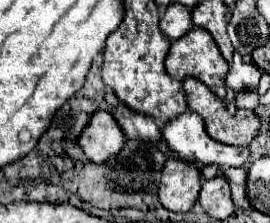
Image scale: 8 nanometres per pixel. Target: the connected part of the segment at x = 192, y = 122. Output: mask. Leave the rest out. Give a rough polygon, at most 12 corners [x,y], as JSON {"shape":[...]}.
{"shape":[[184,112],[162,124],[162,140],[196,166],[240,168],[248,146],[208,138],[204,120]]}

